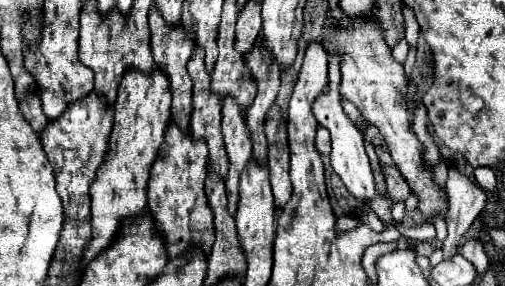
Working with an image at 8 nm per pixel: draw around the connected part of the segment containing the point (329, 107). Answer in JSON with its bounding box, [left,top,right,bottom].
[312,55,376,203]

